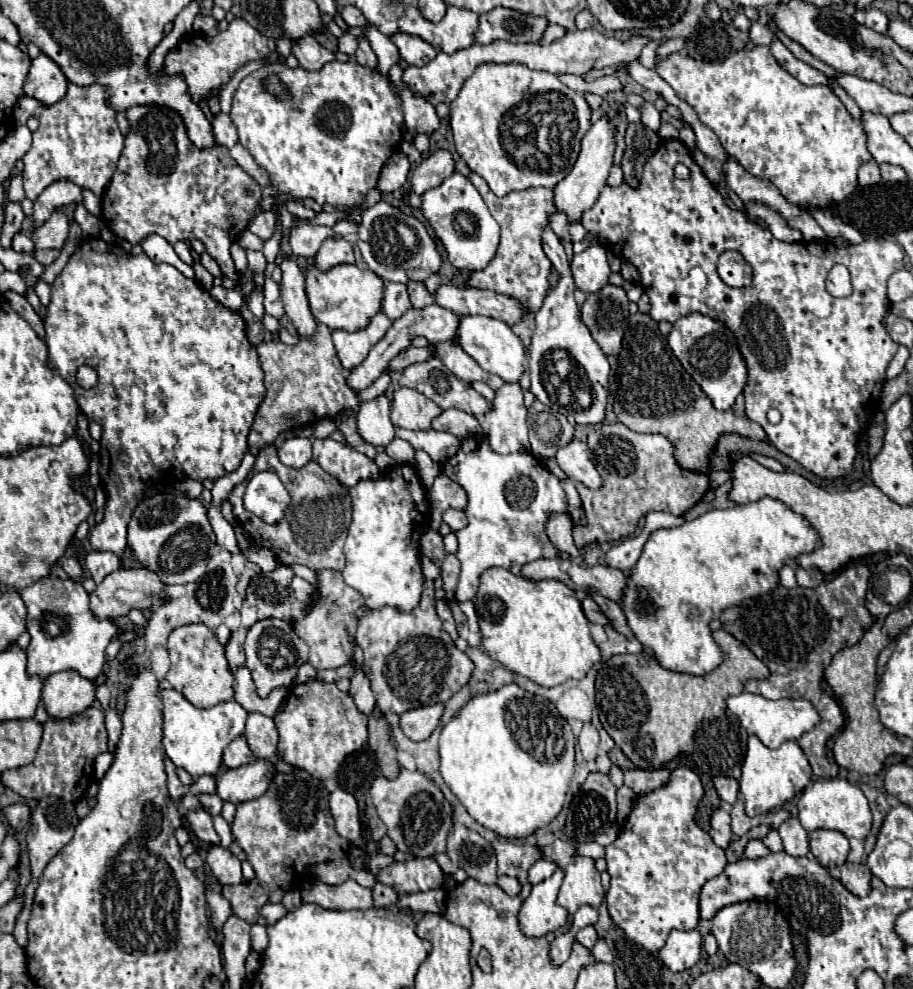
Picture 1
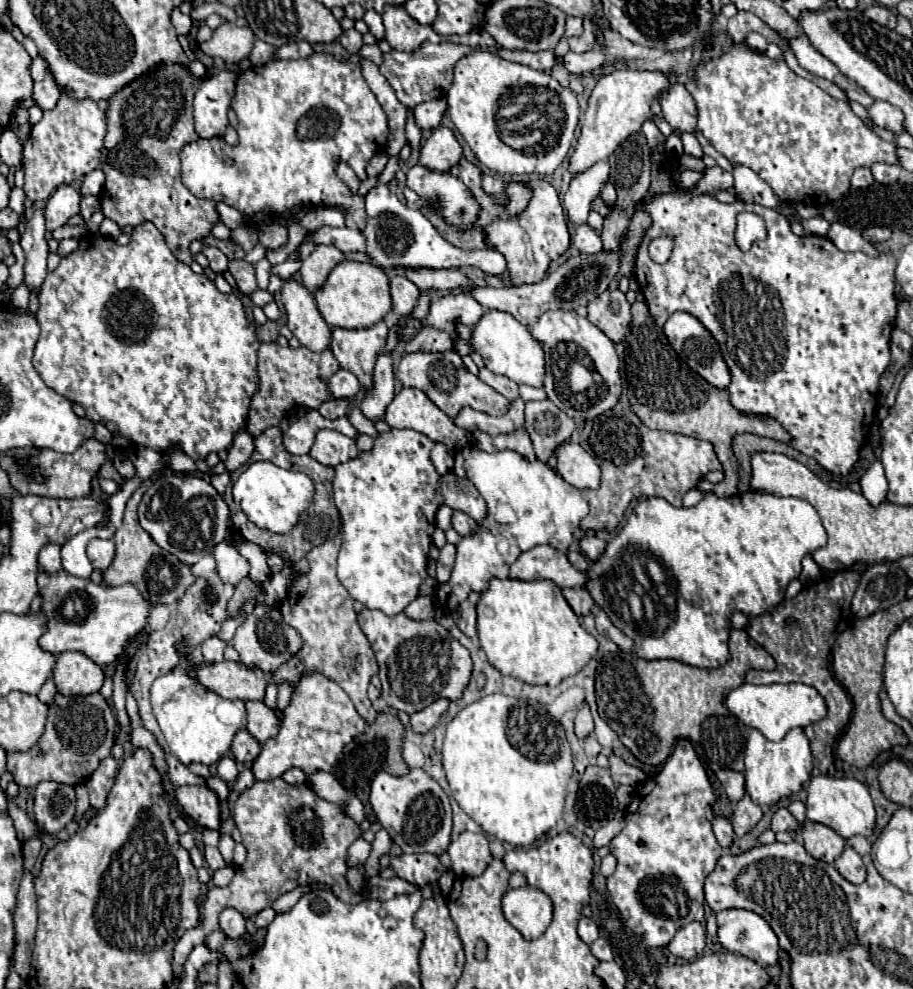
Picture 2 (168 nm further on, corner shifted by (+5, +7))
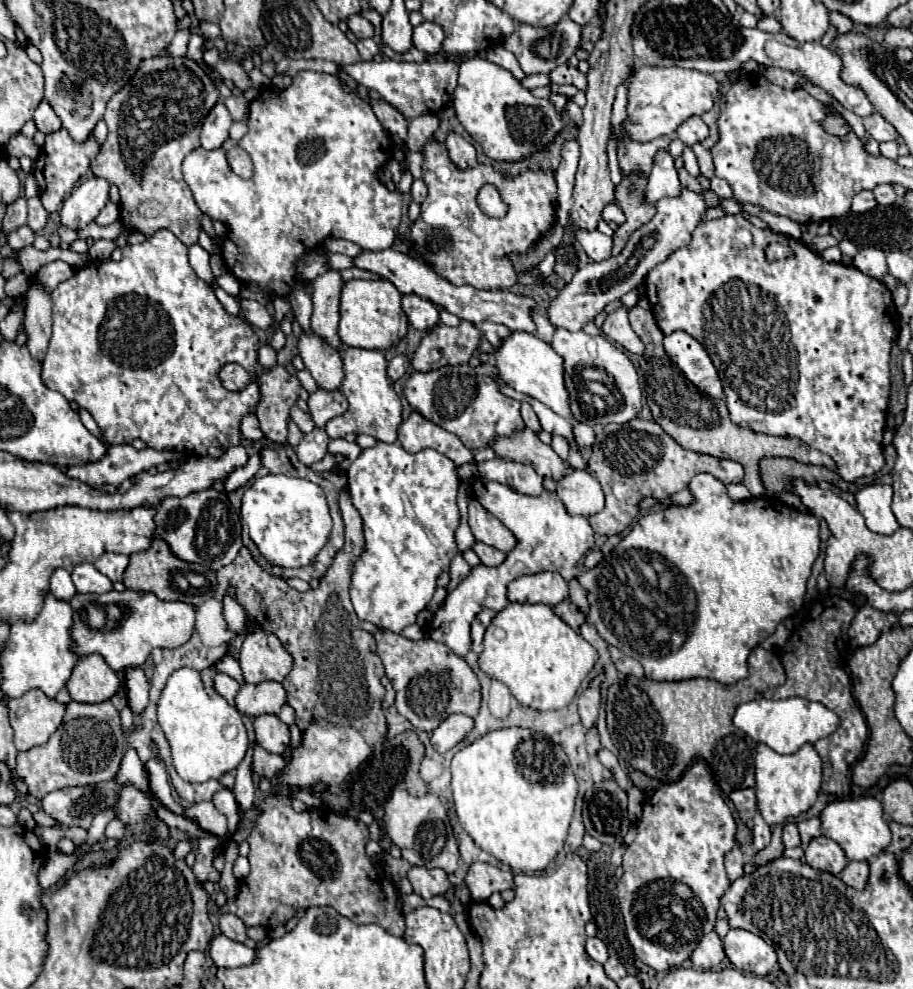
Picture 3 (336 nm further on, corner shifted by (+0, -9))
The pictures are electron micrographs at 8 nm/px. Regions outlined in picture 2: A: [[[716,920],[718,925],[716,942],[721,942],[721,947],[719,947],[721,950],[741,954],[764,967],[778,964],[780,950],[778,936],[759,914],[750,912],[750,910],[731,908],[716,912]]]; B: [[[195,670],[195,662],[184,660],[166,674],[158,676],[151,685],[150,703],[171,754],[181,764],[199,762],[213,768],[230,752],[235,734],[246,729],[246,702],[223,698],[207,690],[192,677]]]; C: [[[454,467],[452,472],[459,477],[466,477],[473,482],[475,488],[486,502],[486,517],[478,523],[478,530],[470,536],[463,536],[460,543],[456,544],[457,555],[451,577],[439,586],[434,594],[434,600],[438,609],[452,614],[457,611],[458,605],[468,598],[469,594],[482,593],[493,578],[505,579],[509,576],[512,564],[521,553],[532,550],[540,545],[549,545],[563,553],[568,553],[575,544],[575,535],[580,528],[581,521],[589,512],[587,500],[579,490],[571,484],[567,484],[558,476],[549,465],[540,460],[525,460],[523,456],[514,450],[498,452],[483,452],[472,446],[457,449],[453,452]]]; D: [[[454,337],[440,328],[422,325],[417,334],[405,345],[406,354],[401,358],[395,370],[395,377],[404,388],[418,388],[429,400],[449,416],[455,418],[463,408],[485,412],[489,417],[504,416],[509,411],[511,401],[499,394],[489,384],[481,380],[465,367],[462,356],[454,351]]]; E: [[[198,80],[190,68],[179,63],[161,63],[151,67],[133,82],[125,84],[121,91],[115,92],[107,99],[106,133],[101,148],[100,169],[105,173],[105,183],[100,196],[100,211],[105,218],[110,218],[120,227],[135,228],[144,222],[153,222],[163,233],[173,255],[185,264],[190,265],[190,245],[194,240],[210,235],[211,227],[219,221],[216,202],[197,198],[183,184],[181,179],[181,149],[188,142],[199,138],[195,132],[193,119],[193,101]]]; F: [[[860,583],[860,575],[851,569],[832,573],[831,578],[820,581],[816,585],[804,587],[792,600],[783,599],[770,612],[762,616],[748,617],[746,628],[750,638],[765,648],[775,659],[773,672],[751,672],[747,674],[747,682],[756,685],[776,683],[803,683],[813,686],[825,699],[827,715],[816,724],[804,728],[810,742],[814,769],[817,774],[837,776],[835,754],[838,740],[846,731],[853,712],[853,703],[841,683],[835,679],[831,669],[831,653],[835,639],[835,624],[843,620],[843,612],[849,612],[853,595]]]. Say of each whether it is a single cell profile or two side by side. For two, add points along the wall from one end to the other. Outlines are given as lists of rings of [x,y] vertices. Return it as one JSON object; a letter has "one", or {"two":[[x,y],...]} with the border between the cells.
{"A":"one","B":"one","C":"one","D":{"two":[[453,349],[437,352],[417,351],[406,353]]},"E":"one","F":"one"}

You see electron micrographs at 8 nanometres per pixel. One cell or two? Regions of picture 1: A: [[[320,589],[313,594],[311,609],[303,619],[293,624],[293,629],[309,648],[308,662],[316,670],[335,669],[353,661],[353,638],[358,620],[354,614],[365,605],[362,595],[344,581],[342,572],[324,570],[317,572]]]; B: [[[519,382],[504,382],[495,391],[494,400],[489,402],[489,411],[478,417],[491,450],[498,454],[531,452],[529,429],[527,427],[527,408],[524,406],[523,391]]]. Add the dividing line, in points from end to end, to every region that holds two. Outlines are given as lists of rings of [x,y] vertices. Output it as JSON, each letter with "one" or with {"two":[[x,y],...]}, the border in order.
{"A":"one","B":"one"}

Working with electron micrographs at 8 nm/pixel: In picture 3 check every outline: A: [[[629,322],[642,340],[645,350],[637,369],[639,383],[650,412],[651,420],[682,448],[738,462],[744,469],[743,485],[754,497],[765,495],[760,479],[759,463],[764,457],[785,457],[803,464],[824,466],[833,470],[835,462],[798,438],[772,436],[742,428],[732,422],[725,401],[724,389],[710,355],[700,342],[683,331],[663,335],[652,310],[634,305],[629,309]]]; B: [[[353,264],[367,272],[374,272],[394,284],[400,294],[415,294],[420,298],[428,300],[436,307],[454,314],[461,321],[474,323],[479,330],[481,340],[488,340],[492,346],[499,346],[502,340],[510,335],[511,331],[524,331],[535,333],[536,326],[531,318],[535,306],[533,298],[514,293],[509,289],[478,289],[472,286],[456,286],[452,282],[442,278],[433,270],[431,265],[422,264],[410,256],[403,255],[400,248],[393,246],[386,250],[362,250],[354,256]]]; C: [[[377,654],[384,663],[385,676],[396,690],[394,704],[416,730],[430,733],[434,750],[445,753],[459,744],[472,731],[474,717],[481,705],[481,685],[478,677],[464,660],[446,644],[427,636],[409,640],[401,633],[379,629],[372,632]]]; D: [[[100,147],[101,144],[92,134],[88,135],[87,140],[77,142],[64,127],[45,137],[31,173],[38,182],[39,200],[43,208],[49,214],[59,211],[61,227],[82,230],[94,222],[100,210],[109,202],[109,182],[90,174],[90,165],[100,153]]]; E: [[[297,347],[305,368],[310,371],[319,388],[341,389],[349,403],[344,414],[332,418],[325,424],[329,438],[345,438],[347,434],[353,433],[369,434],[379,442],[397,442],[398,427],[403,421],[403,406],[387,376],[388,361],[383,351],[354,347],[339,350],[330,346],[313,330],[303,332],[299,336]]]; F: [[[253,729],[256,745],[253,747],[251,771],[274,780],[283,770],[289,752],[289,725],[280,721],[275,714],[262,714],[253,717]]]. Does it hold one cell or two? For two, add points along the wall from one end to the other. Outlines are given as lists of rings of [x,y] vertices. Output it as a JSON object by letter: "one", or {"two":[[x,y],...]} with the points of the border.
{"A":{"two":[[664,335],[662,338],[663,347],[671,361],[702,392],[724,399]]},"B":{"two":[[474,324],[479,321],[489,320],[505,325],[510,331]]},"C":{"two":[[472,718],[461,713],[450,713],[430,733]]},"D":{"two":[[89,174],[62,200],[58,208],[59,210]]},"E":{"two":[[341,350],[342,369],[341,388]]},"F":{"two":[[256,744],[271,753],[285,756]]}}

